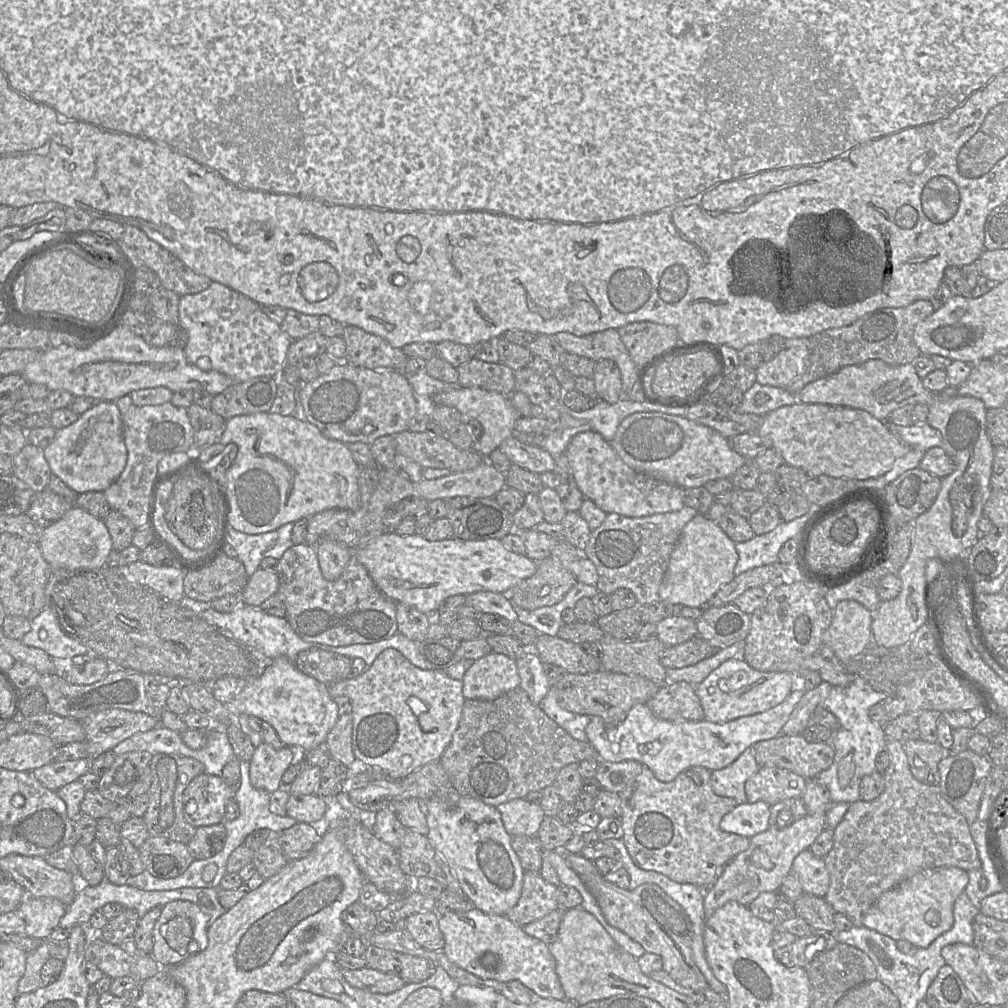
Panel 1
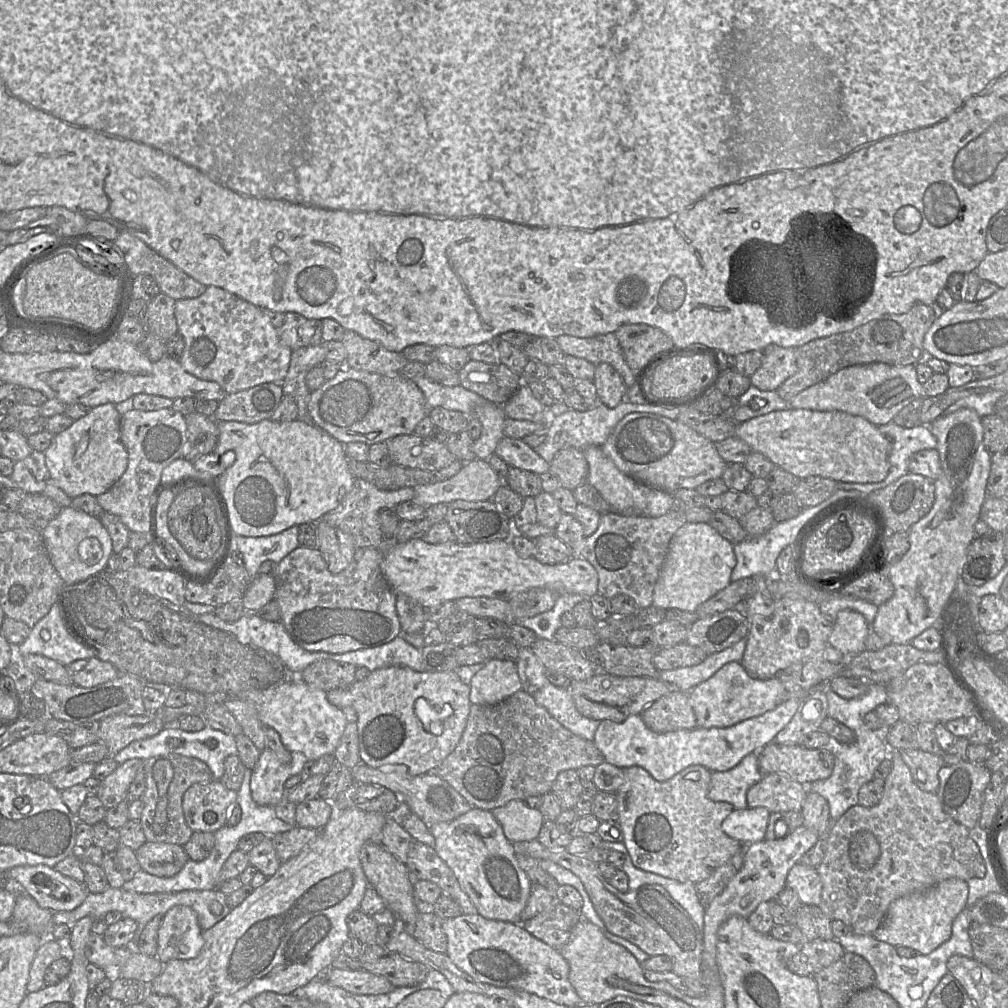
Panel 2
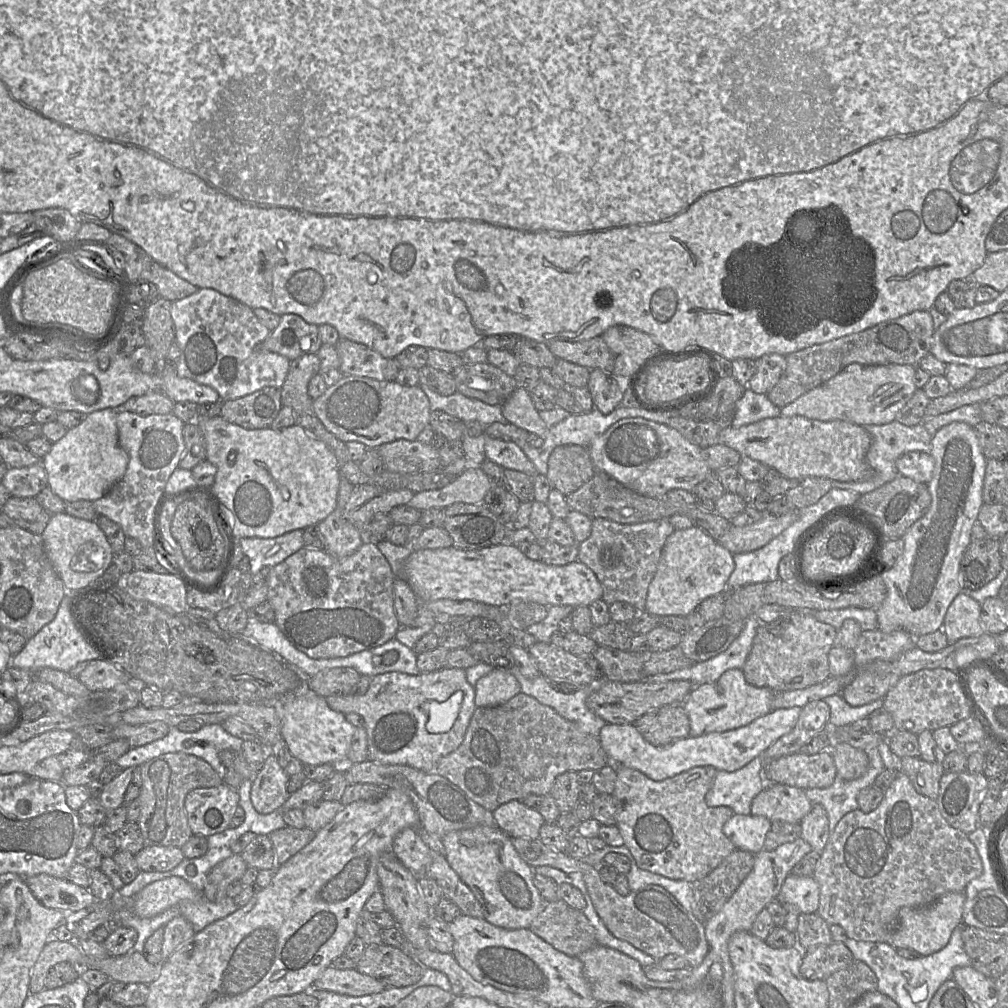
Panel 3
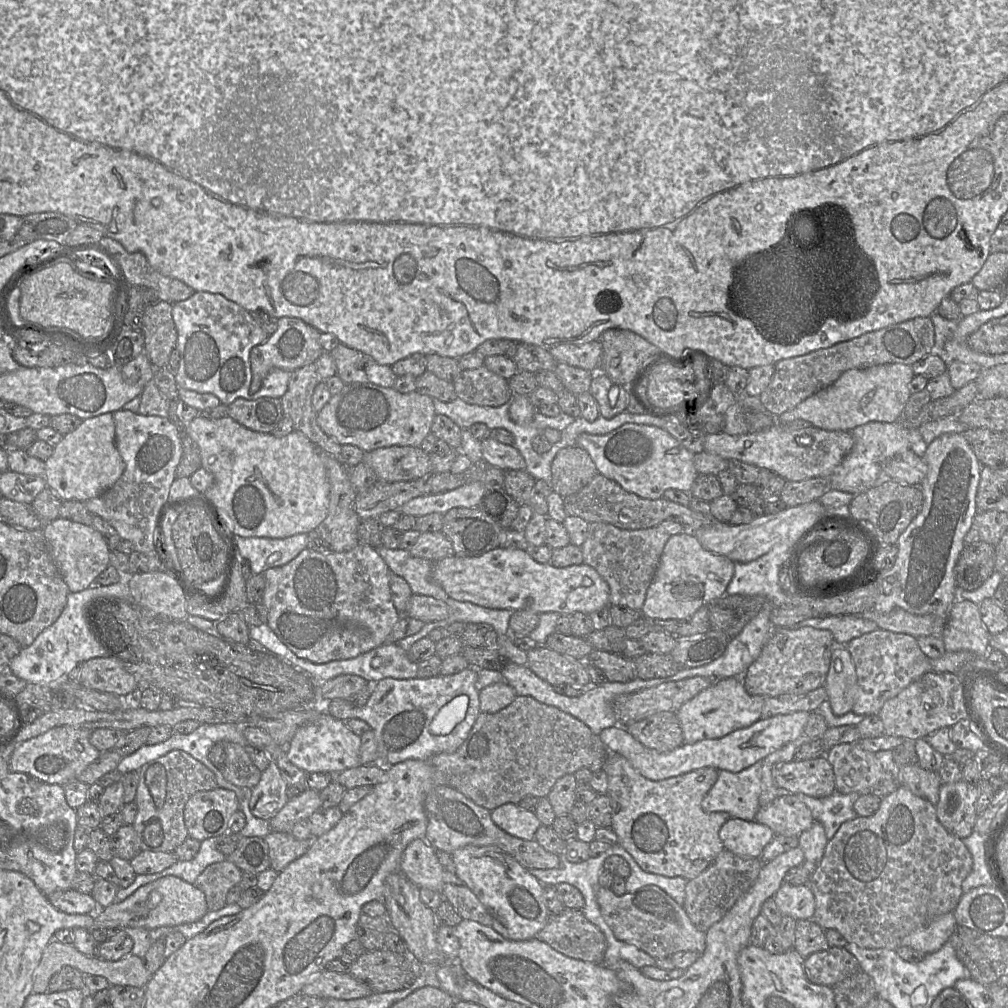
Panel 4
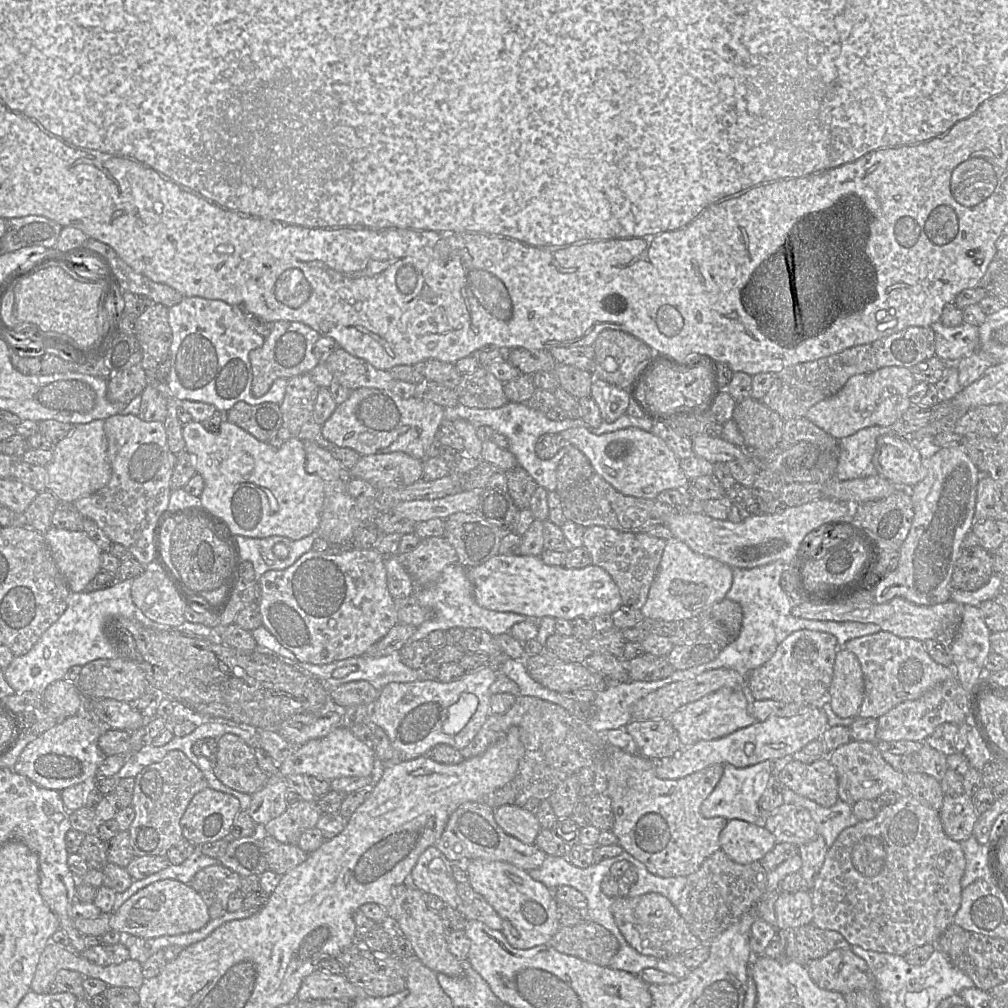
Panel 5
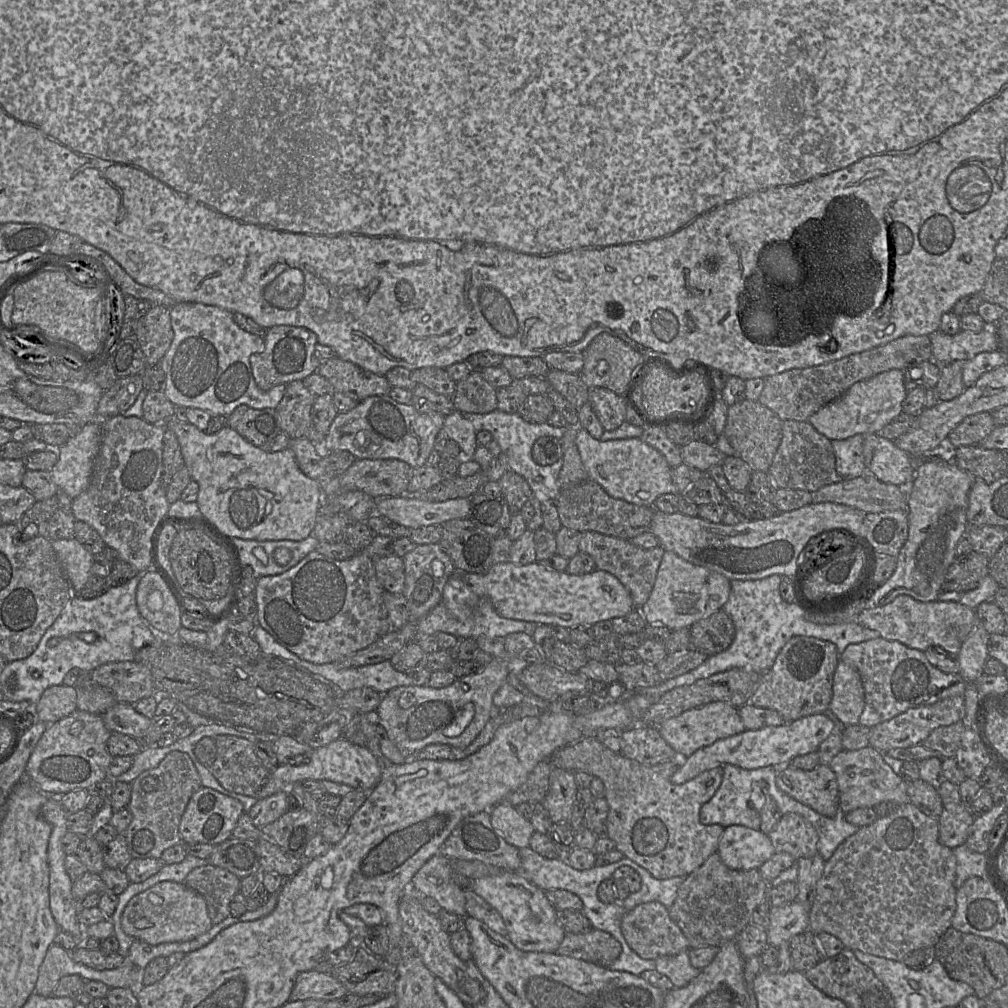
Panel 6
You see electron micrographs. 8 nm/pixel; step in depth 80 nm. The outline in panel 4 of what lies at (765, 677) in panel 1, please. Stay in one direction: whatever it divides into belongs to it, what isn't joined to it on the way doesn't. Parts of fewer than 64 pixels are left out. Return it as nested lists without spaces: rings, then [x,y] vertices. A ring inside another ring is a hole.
[[[743,676],[715,680],[708,688],[684,703],[676,712],[685,743],[724,737],[748,727],[761,718],[765,697],[749,694],[743,685]]]

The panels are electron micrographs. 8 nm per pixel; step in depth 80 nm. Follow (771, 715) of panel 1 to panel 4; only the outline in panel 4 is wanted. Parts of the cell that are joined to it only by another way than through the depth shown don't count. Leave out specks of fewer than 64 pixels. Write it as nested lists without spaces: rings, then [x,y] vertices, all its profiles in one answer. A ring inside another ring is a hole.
[[[799,711],[785,715],[774,715],[766,719],[760,718],[752,725],[738,729],[724,737],[704,739],[695,743],[684,742],[675,750],[667,753],[660,753],[643,746],[627,731],[626,727],[621,725],[604,729],[599,737],[610,753],[626,758],[631,766],[645,778],[660,781],[707,767],[713,767],[719,771],[742,771],[796,740],[803,733],[809,715],[810,712]]]

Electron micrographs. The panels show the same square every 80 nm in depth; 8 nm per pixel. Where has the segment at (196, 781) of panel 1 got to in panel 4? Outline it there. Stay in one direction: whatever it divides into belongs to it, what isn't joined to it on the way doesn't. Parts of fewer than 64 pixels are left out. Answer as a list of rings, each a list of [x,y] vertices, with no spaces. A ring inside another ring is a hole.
[[[217,787],[196,792],[184,808],[184,822],[189,837],[202,842],[223,836],[238,809],[239,799],[234,791]]]

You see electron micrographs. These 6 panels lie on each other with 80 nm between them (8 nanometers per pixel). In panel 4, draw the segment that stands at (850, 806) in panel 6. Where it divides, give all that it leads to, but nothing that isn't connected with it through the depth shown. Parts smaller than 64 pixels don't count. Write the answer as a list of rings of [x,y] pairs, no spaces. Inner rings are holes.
[[[858,742],[833,746],[826,753],[835,775],[836,790],[842,794],[866,794],[886,771],[875,753],[864,750]]]

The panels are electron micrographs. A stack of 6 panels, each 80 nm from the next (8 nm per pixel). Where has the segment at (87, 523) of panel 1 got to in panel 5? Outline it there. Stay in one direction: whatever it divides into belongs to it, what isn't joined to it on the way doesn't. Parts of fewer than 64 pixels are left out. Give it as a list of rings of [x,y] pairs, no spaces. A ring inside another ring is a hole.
[[[51,526],[44,534],[55,564],[71,592],[83,592],[101,571],[101,550],[83,531]]]

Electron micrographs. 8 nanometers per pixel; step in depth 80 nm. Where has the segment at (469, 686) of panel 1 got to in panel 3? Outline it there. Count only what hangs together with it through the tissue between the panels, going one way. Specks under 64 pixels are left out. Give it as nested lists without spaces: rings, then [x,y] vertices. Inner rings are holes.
[[[494,668],[488,675],[481,677],[475,687],[476,707],[495,707],[502,705],[521,692],[521,686],[509,669]]]

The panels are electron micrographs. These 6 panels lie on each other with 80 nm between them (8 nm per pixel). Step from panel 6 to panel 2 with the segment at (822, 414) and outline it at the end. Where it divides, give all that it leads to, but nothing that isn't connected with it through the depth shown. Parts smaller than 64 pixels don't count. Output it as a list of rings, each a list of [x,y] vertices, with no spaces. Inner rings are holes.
[[[875,362],[838,370],[794,396],[790,400],[790,407],[814,411],[842,411],[864,417],[875,426],[881,426],[892,422],[895,415],[913,400],[924,397],[923,385],[917,379],[915,365],[893,366]]]

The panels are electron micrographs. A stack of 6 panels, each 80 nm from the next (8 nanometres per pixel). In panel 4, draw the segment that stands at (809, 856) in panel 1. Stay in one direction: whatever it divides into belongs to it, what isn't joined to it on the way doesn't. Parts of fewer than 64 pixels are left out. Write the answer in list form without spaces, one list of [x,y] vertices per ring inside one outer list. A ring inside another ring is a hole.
[[[783,882],[773,898],[783,916],[795,920],[813,918],[815,897],[808,884],[791,885]]]

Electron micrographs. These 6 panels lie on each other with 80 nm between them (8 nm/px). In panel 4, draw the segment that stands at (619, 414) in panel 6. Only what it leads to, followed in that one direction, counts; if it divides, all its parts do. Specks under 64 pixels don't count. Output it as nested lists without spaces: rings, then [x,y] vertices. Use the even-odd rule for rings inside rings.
[[[594,372],[589,391],[604,418],[610,419],[626,410],[629,394],[625,385],[614,382],[605,373]]]

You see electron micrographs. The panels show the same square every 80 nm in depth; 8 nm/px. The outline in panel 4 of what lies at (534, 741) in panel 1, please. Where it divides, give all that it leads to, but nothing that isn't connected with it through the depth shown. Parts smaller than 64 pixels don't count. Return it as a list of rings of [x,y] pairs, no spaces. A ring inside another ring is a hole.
[[[516,696],[510,705],[496,713],[481,712],[466,740],[456,751],[435,754],[429,761],[439,770],[452,775],[452,788],[476,805],[492,811],[506,803],[518,804],[527,796],[547,797],[559,778],[575,774],[580,769],[588,769],[592,773],[601,770],[609,753],[599,735],[592,733],[579,719],[533,697]]]

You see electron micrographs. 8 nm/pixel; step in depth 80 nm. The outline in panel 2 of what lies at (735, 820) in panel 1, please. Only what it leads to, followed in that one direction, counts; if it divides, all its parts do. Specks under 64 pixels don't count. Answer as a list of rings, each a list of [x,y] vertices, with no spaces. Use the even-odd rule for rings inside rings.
[[[763,807],[734,809],[723,821],[723,832],[744,845],[765,839],[770,812]]]

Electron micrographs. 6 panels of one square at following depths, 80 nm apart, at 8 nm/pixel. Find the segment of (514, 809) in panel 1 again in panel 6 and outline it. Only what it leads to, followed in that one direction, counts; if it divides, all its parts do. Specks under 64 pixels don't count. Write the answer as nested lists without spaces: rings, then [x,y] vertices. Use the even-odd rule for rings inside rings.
[[[499,803],[489,811],[493,829],[508,844],[517,849],[528,847],[534,829],[529,820],[520,815],[515,806]]]

